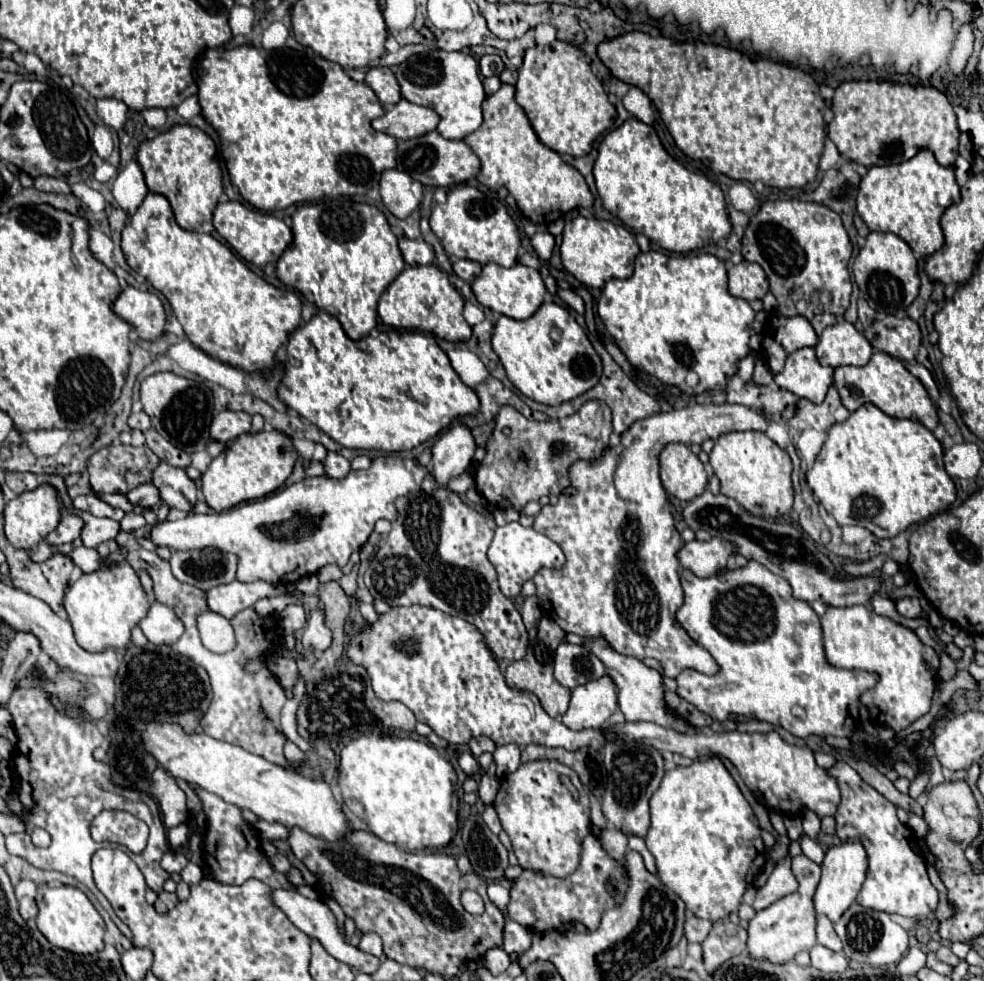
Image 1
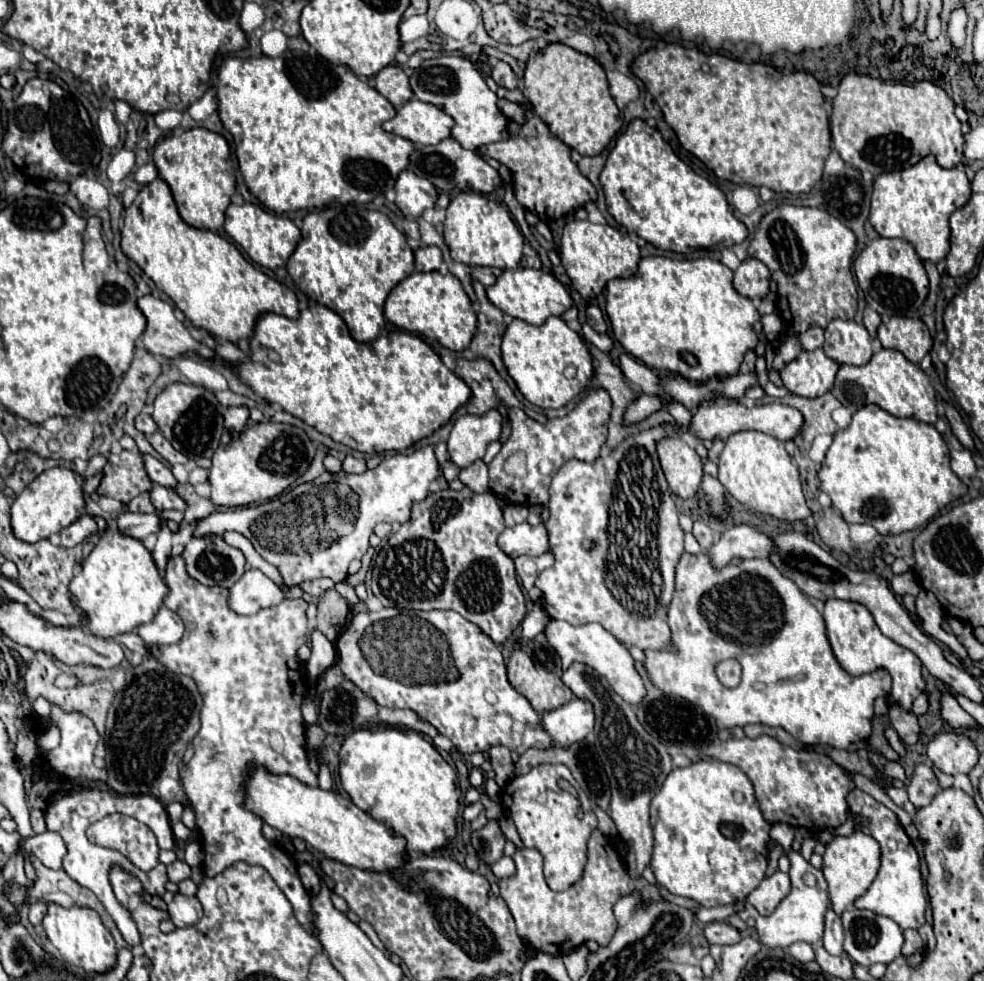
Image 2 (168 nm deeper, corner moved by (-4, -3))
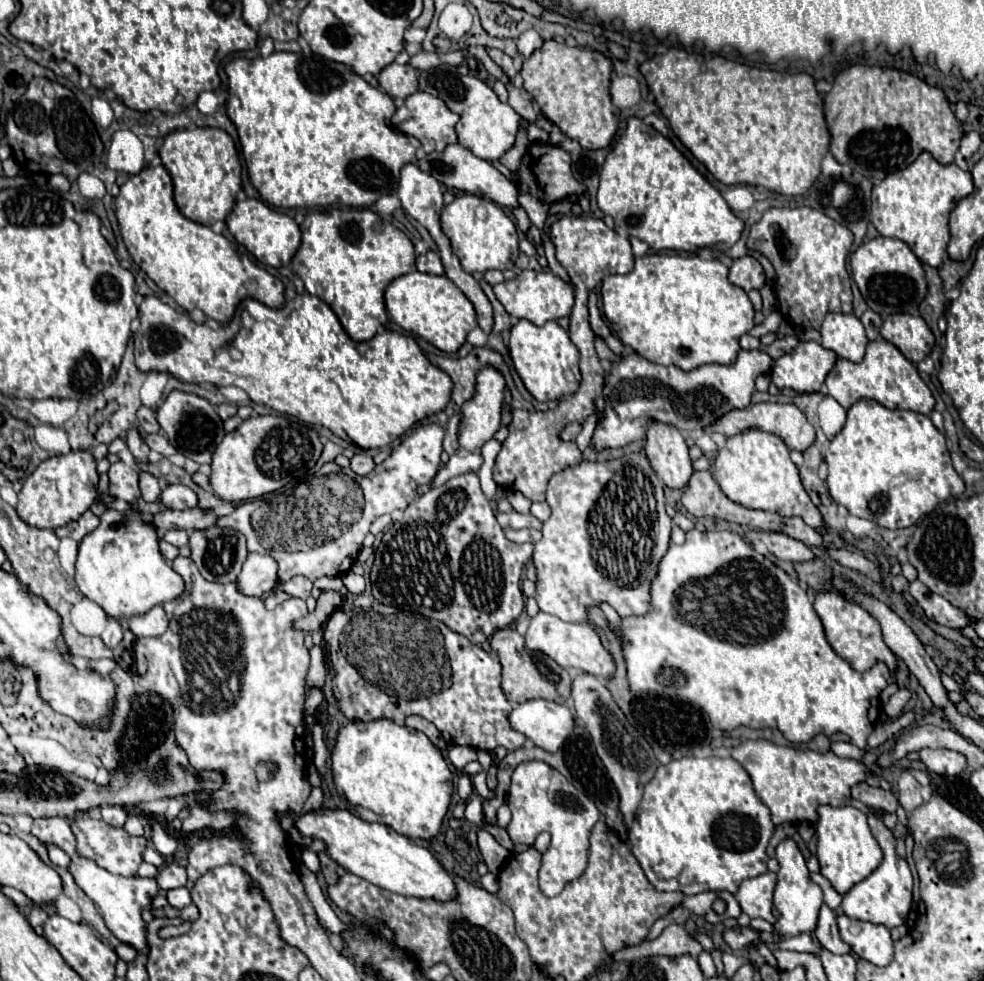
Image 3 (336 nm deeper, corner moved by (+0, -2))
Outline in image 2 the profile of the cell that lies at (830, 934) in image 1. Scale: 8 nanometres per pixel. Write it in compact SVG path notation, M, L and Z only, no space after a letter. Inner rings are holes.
M828 909L826 911L826 929L824 929L824 947L832 955L842 955L844 953L842 941L844 941L842 921L832 909Z

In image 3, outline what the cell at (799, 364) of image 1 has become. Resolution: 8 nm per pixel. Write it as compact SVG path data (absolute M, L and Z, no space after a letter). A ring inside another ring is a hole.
M800 342L792 352L780 356L770 372L778 388L796 392L818 392L828 372L836 364L836 354L816 342Z

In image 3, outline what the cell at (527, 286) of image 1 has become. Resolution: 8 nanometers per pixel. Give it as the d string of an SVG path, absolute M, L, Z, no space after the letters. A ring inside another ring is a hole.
M522 270L516 278L496 284L494 294L510 316L526 318L536 326L544 326L548 320L558 320L562 316L570 316L570 310L574 306L572 286L552 272Z

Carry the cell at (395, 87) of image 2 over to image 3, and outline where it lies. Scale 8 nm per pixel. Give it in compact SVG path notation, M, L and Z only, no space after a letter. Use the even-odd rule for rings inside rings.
M392 62L386 66L378 76L380 88L390 96L390 98L406 98L418 90L416 82L416 70L410 64L396 64Z

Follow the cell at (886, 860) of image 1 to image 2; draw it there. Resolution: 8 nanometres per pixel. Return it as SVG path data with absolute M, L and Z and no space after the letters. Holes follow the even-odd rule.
M854 789L848 795L848 807L866 817L870 821L868 827L860 827L864 833L872 835L880 847L882 847L882 865L880 871L876 875L876 879L872 881L872 885L866 889L864 895L860 895L854 905L858 909L868 909L876 915L884 915L890 917L892 921L896 921L902 929L918 929L920 925L926 923L924 919L924 911L926 911L926 895L924 895L924 883L922 883L922 875L920 875L920 861L918 861L918 853L912 845L912 841L908 839L908 835L904 833L904 829L898 825L898 817L884 807L882 803L878 803L874 797L870 797L868 793Z

